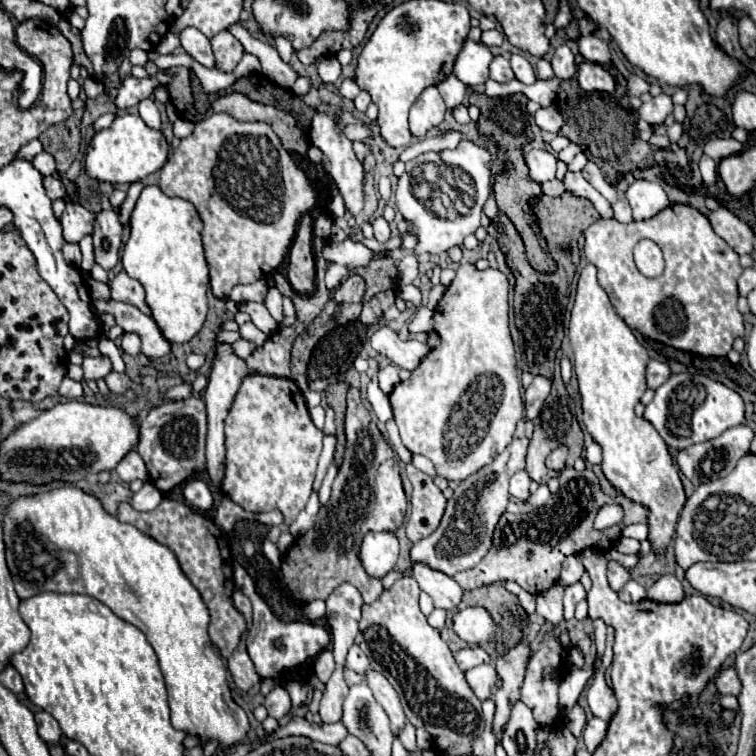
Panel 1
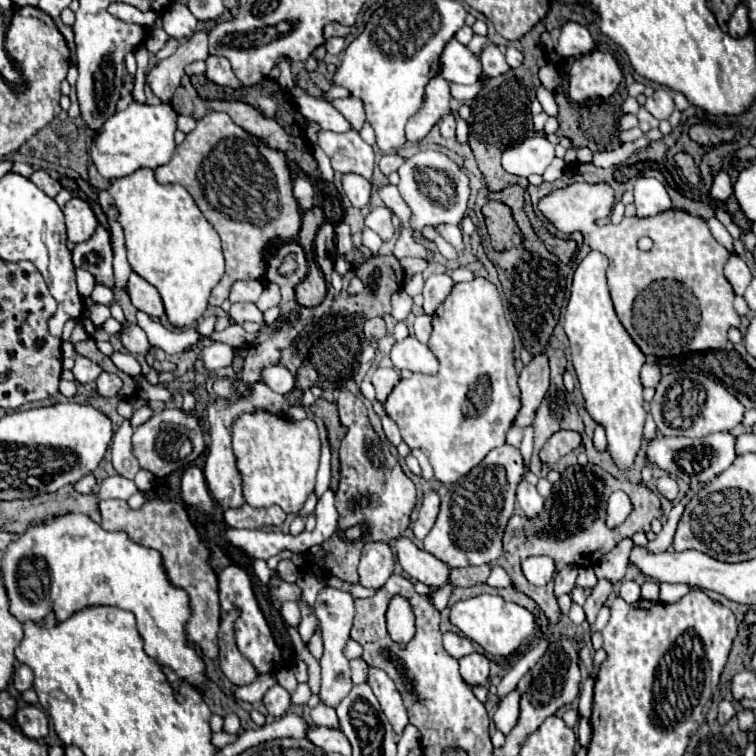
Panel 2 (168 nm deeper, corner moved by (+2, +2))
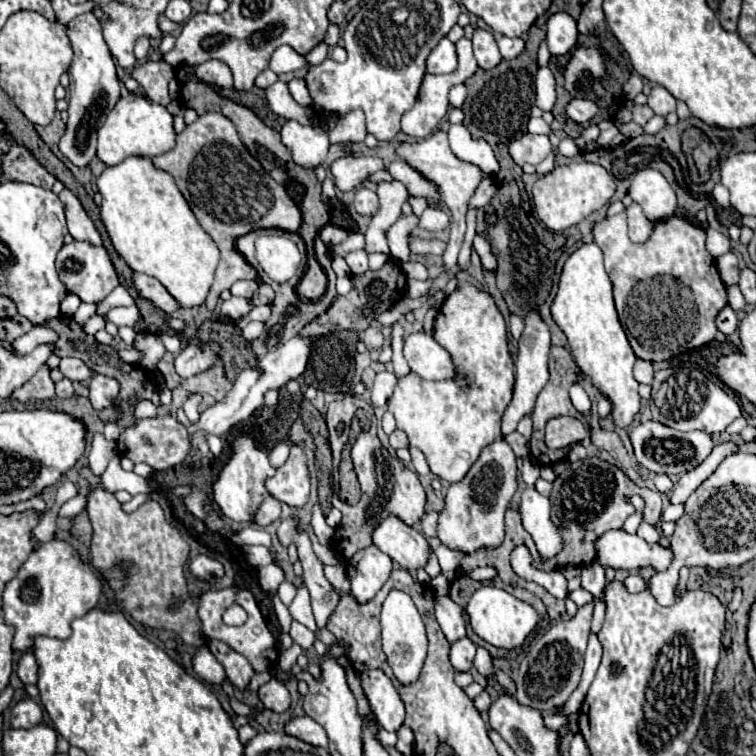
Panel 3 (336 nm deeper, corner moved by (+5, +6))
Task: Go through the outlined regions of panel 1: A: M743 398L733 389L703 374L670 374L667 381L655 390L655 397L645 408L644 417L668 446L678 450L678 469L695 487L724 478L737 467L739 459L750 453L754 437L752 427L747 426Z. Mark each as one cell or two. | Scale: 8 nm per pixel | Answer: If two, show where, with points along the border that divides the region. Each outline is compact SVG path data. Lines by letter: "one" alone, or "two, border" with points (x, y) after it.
A: two, border (744, 424), (729, 427), (716, 437), (693, 443), (678, 450)

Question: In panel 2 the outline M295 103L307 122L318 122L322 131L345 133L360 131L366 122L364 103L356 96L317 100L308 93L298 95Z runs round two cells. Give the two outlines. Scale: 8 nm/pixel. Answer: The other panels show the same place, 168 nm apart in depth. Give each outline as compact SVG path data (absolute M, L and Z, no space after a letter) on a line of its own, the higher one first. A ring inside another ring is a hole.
M308 93L298 95L295 103L299 113L306 118L307 122L318 122L322 131L345 133L353 129L350 122L335 107L326 100L317 100Z
M356 96L345 97L343 99L327 99L328 104L335 107L353 126L352 130L360 131L366 122L364 103Z

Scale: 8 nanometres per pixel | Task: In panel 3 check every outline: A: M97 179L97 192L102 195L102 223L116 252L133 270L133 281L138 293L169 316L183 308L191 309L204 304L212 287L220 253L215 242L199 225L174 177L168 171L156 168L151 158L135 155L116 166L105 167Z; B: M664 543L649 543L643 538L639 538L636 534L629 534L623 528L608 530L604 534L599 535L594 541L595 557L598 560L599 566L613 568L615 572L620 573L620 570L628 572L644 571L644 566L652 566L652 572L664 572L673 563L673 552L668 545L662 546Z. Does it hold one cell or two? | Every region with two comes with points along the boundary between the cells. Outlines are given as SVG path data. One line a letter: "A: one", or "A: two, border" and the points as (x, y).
A: two, border (133, 273), (145, 273), (154, 277), (178, 302), (181, 308)
B: one

